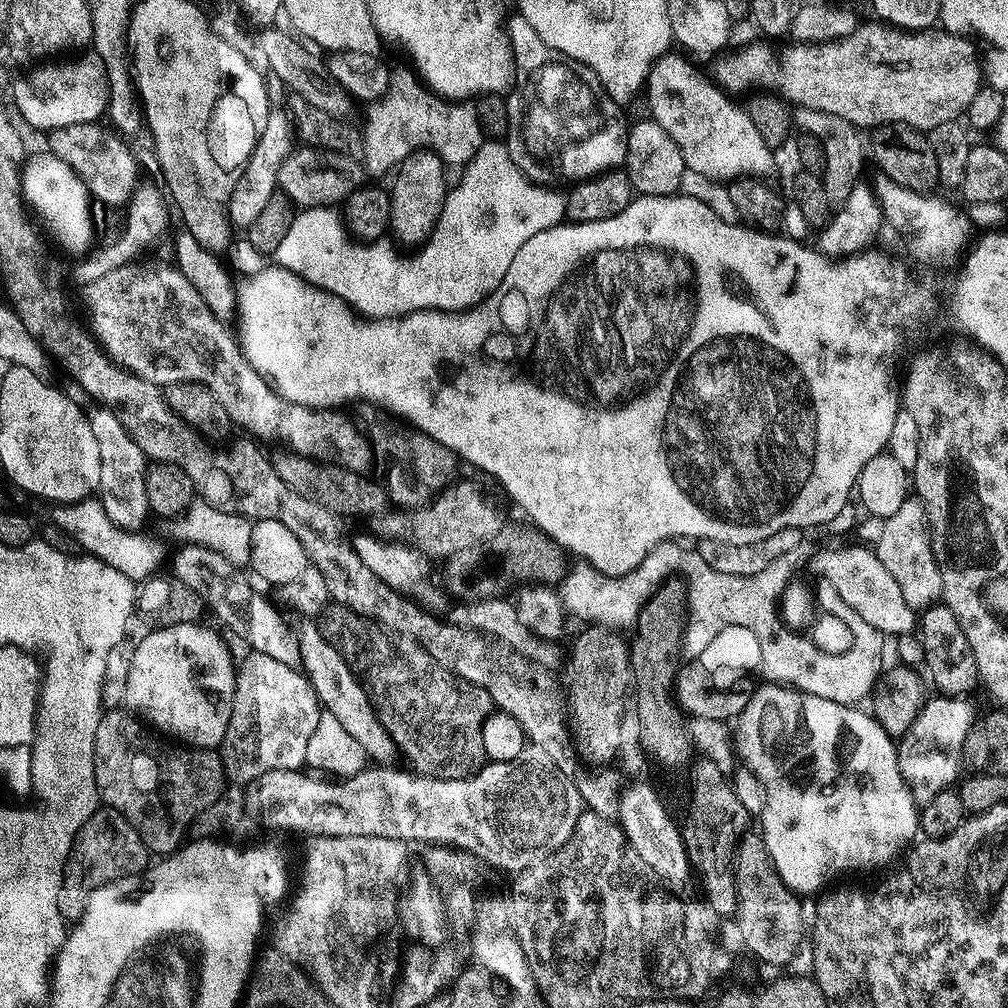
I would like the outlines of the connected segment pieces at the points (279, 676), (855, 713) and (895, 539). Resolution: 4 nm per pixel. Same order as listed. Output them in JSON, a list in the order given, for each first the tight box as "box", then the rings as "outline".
[{"box":[218,652,322,786],"outline":[[[252,652],[239,663],[236,674],[236,692],[232,696],[230,722],[226,726],[224,742],[218,751],[224,761],[224,770],[229,781],[246,786],[270,768],[303,769],[306,764],[306,746],[322,715],[322,705],[317,698],[307,675],[299,667],[291,668],[284,660],[268,652]]]},{"box":[735,682,920,893],"outline":[[[768,682],[765,685],[765,688],[760,688],[757,692],[753,691],[749,695],[748,704],[740,715],[735,717],[736,752],[744,759],[743,767],[749,768],[760,779],[766,790],[766,806],[762,813],[764,819],[762,835],[764,844],[768,847],[768,855],[774,859],[775,869],[782,877],[783,883],[797,893],[816,891],[819,893],[825,886],[833,883],[831,880],[835,876],[842,875],[844,871],[856,872],[859,868],[868,867],[880,868],[883,864],[890,863],[900,851],[903,853],[917,839],[920,827],[918,801],[900,773],[900,758],[893,737],[888,735],[887,730],[876,720],[871,711],[863,712],[860,706],[843,704],[826,698],[823,694],[806,692],[795,686],[781,686],[776,682]]]},{"box":[874,498,942,610],"outline":[[[909,498],[902,507],[884,521],[882,534],[874,542],[876,557],[894,574],[894,582],[902,589],[902,596],[911,608],[927,610],[942,596],[942,574],[932,553],[932,538],[926,527],[926,513],[919,499]]]}]

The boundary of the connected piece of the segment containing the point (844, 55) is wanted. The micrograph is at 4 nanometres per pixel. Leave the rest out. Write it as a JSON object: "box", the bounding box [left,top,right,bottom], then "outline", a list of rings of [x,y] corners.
{"box":[784,22,982,130],"outline":[[[883,22],[876,24],[857,23],[855,30],[848,36],[843,36],[841,40],[825,40],[823,42],[796,42],[788,52],[788,69],[784,72],[784,93],[785,101],[793,105],[801,104],[799,107],[813,112],[829,112],[832,116],[837,116],[848,121],[857,129],[872,128],[879,129],[881,126],[889,124],[909,124],[911,128],[927,130],[934,126],[942,126],[942,122],[960,120],[967,113],[971,100],[979,97],[982,87],[982,56],[976,53],[976,48],[971,44],[967,35],[953,35],[945,30],[925,30],[923,32],[905,32],[903,28],[889,26]]]}

